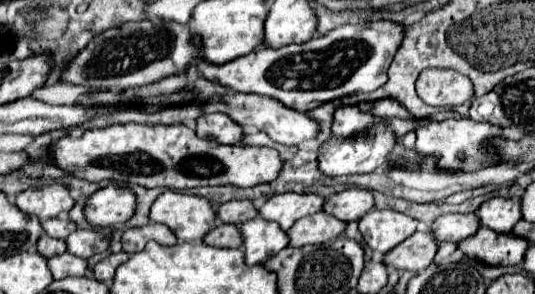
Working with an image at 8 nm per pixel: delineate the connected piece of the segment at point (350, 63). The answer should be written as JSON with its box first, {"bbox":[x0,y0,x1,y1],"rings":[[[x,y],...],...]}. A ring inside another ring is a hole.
{"bbox":[199,20,405,112],"rings":[[[373,20],[361,24],[345,24],[331,30],[325,36],[311,38],[305,44],[287,44],[281,48],[259,48],[227,66],[211,66],[211,62],[199,62],[199,72],[235,92],[251,92],[275,98],[293,110],[309,112],[323,102],[343,96],[373,92],[387,82],[387,68],[403,42],[405,28],[399,22]]]}

